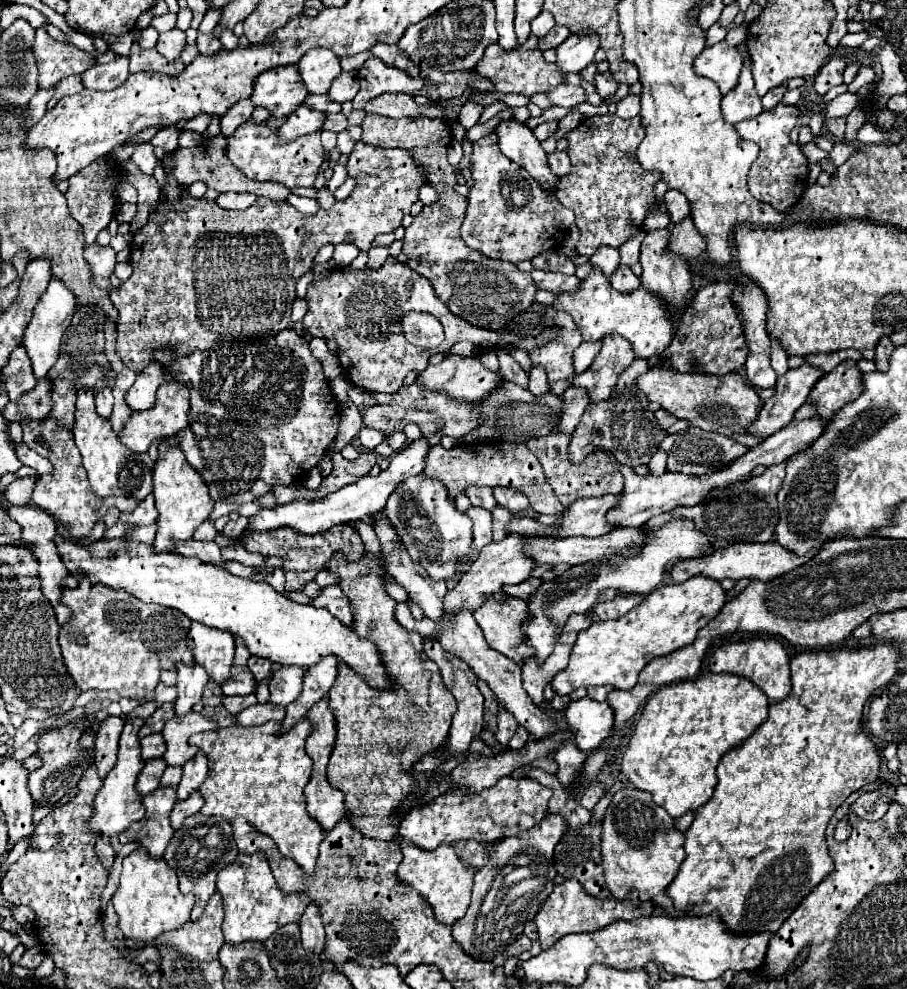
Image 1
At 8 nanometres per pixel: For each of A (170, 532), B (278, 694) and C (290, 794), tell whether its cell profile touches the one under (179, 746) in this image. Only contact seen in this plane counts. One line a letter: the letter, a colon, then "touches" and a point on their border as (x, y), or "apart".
A: apart
B: apart
C: touches (200, 732)

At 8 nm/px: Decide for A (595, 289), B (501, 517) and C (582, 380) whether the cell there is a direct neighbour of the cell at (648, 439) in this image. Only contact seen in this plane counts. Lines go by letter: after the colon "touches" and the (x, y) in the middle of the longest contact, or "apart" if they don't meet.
A: touches (643, 358)
B: apart
C: touches (615, 384)

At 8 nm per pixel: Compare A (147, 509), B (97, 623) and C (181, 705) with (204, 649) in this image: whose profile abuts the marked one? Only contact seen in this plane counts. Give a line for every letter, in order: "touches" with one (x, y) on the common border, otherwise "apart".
A: apart
B: touches (188, 631)
C: touches (204, 668)

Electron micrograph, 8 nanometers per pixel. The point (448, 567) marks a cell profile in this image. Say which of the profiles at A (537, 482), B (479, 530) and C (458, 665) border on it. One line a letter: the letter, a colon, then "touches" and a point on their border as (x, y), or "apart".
A: touches (442, 482)
B: touches (471, 528)
C: apart

